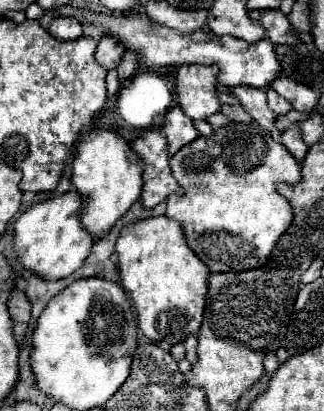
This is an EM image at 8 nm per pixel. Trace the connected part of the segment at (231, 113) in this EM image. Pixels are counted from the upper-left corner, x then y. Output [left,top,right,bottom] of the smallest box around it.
[218,93,252,123]

